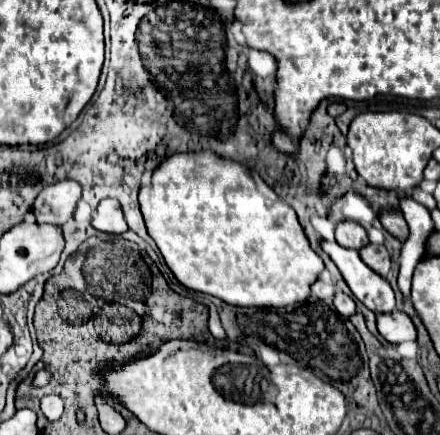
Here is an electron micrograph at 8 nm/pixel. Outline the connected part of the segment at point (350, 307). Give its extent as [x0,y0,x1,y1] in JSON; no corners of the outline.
[334,289,356,317]

